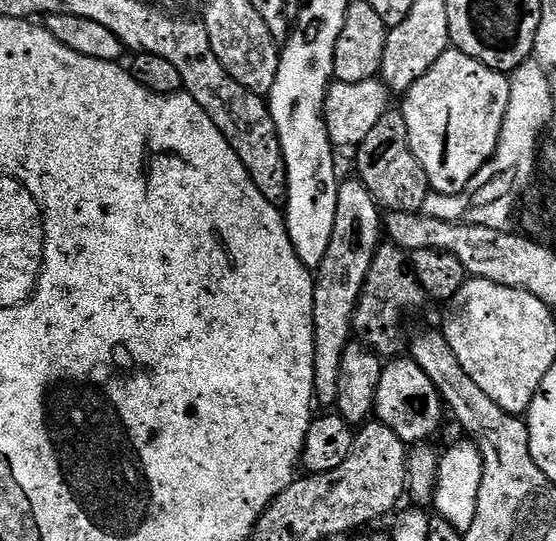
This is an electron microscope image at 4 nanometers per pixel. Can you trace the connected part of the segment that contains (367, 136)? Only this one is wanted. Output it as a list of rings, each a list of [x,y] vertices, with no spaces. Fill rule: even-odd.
[[[390,110],[378,118],[374,130],[364,133],[356,152],[355,175],[370,190],[381,209],[393,212],[420,212],[430,191],[426,170],[414,158],[410,150],[410,138],[406,130],[406,118],[403,111]]]

